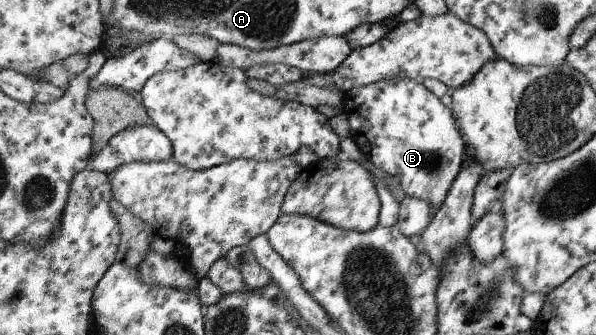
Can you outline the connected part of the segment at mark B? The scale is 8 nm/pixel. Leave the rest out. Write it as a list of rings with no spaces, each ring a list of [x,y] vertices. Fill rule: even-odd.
[[[410,78],[381,79],[346,92],[342,113],[348,118],[349,138],[358,146],[360,154],[374,165],[399,181],[407,196],[429,201],[436,212],[451,191],[455,179],[466,160],[466,143],[451,111],[423,84]]]

